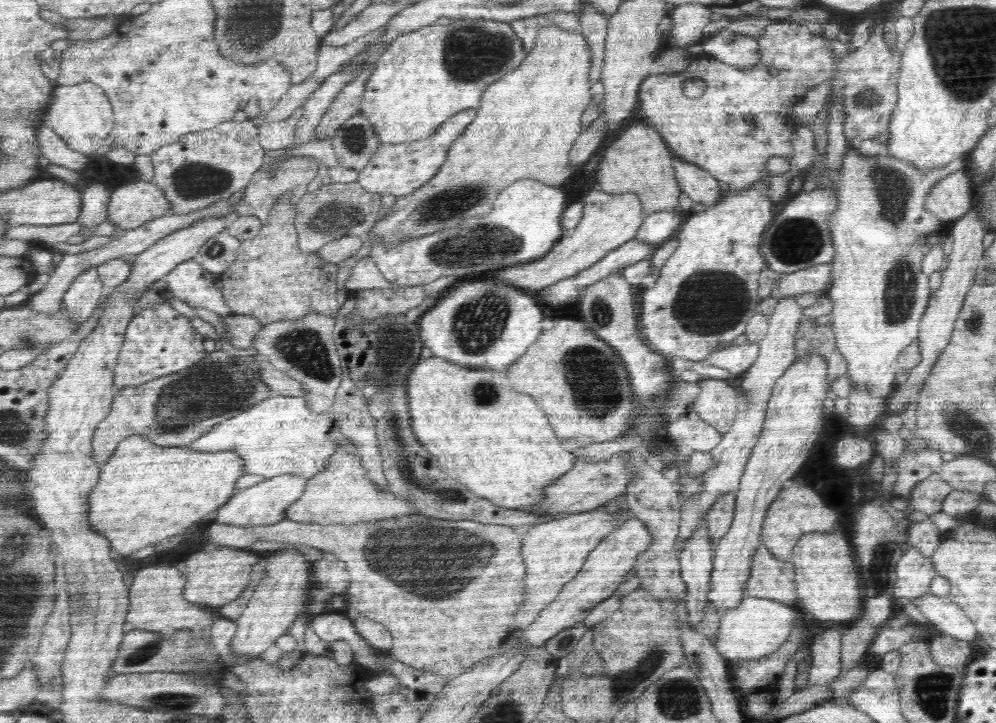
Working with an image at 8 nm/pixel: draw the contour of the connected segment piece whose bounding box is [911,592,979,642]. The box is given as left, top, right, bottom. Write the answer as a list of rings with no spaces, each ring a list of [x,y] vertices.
[[[930,592],[911,601],[939,634],[972,642],[979,633],[972,620],[948,595],[938,597]]]

